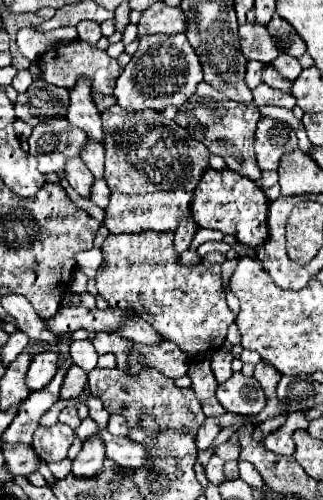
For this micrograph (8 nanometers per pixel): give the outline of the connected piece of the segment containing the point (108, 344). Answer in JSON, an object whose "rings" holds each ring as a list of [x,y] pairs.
{"rings":[[[99,332],[92,340],[96,352],[98,354],[106,354],[106,352],[114,352],[118,358],[118,368],[124,370],[126,364],[126,354],[132,348],[132,342],[114,332]]]}

